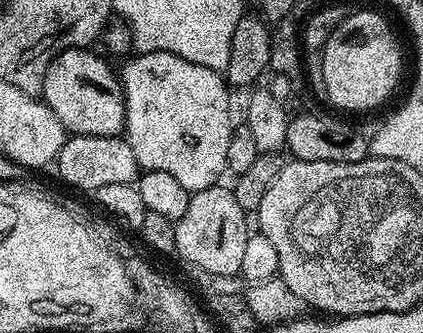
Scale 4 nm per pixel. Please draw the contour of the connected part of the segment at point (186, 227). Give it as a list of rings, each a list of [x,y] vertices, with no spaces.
[[[224,185],[207,187],[189,194],[186,213],[175,220],[176,250],[188,263],[193,263],[200,271],[211,277],[220,275],[237,275],[242,271],[242,257],[245,255],[249,216],[238,205],[235,190],[224,188]]]

